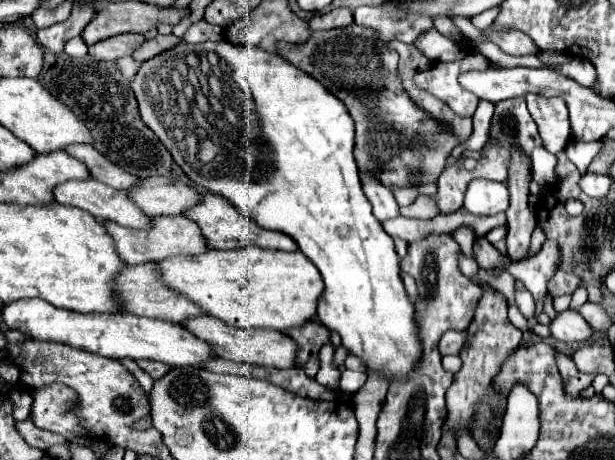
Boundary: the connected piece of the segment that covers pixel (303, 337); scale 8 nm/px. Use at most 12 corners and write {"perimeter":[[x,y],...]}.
{"perimeter":[[316,322],[284,332],[304,366],[328,342],[328,328]]}

